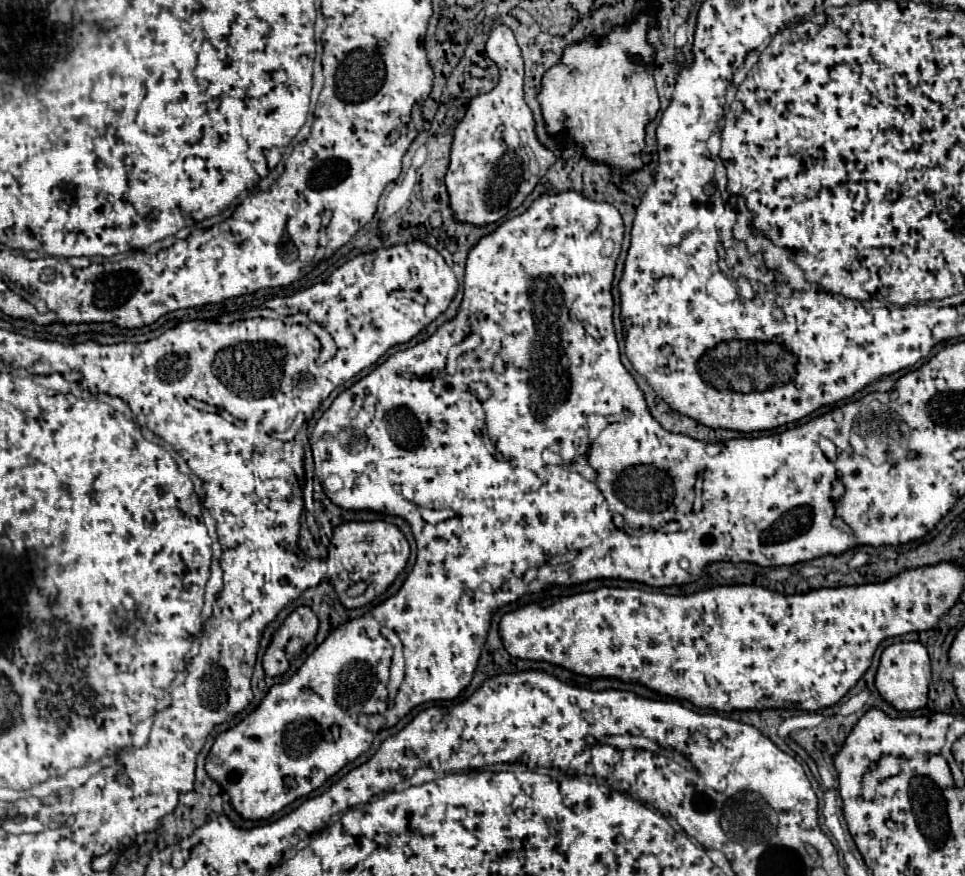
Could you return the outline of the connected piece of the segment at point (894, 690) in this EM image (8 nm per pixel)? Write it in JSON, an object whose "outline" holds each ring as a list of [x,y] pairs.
{"outline":[[[896,642],[882,652],[880,666],[876,672],[876,690],[880,696],[890,702],[896,710],[918,710],[928,700],[930,684],[930,656],[926,646],[920,642]]]}

